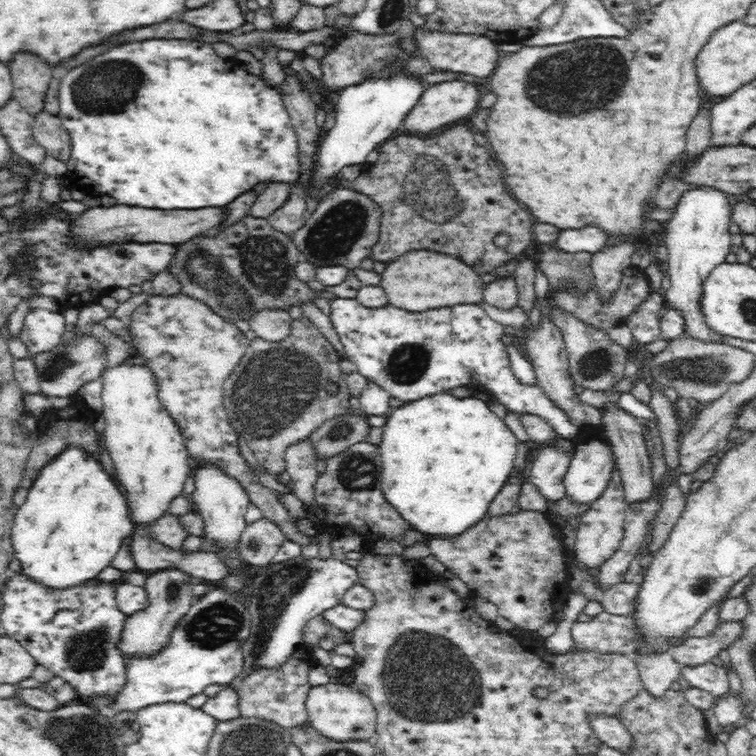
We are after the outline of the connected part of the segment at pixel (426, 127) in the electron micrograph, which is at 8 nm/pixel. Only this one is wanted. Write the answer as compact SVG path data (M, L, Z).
M461 80L426 86L418 104L409 110L406 118L402 120L401 128L410 134L430 134L434 130L440 130L444 126L450 126L462 120L464 116L470 116L479 106L479 100L482 97L480 87L480 85L467 84Z

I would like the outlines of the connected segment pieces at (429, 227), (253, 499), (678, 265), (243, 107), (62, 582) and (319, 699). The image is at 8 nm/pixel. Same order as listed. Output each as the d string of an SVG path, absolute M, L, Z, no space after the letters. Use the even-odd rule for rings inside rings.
M398 136L398 144L394 140L384 142L377 148L379 159L370 166L368 170L361 171L359 176L351 181L352 190L366 195L378 204L378 210L382 212L380 220L381 227L378 230L380 240L372 247L370 258L373 261L391 263L398 256L406 254L408 250L434 250L442 254L452 254L464 264L474 269L478 275L492 273L494 268L510 262L516 254L520 254L530 242L532 242L532 231L535 226L531 211L512 196L508 191L503 174L500 175L498 184L476 184L472 192L460 192L450 176L450 170L444 162L440 162L434 156L428 156L428 142L420 136ZM406 154L406 172L392 170L396 164L396 158ZM506 232L510 242L506 248L498 248L494 239L501 233Z
M182 292L172 296L150 294L146 302L133 310L128 326L133 352L146 360L143 365L154 377L162 406L178 425L193 469L200 466L220 468L238 480L248 494L249 503L258 507L264 517L274 521L289 542L299 546L312 542L318 544L318 535L310 537L297 529L296 521L278 502L275 491L262 486L260 478L240 454L239 434L230 423L223 403L223 384L249 345L244 333L233 321L222 318L206 303Z
M692 186L686 192L682 192L664 234L664 244L668 250L667 276L670 279L670 286L664 297L665 306L675 306L683 312L685 316L683 335L704 342L721 342L721 335L714 333L702 322L698 300L702 296L702 282L714 267L724 262L732 246L730 236L735 229L732 211L728 194L723 190L708 186Z
M144 40L132 42L118 48L112 48L88 64L71 68L60 81L59 112L56 114L62 126L69 132L71 140L71 155L65 162L67 175L86 192L106 194L116 198L120 204L128 206L144 206L144 208L204 208L204 206L226 206L236 196L244 194L257 184L283 183L297 186L301 175L299 159L299 144L291 123L289 112L286 110L282 93L276 87L267 86L261 76L254 76L242 70L232 68L230 62L220 58L212 46L194 40Z
M68 444L67 448L63 450L59 456L52 458L50 463L47 463L36 480L31 485L28 491L26 501L22 506L18 507L12 527L11 539L13 542L14 550L16 551L16 559L21 563L21 572L28 576L31 576L34 580L37 580L40 584L51 586L52 588L66 588L66 586L74 586L76 584L82 584L84 580L90 580L90 578L96 578L104 570L111 566L112 560L117 555L124 538L128 538L134 530L134 522L130 518L129 508L122 488L118 485L116 480L113 480L108 476L108 472L102 468L102 462L96 455L90 455L86 453L84 445Z
M328 683L313 686L306 696L305 710L308 713L310 726L318 731L324 739L336 743L348 741L368 741L375 737L377 712L366 695L342 683Z

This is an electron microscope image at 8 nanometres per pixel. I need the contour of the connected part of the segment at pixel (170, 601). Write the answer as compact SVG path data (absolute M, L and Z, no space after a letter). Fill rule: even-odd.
M166 568L162 571L147 574L145 585L148 593L149 607L143 611L129 615L125 622L125 629L119 642L119 648L128 657L138 656L138 654L152 654L158 652L170 638L170 632L179 620L190 610L190 606L195 601L192 595L192 578L194 576L178 568Z

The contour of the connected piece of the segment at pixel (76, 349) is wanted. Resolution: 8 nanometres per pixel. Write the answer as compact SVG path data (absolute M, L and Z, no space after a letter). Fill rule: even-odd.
M83 335L72 344L60 344L53 351L37 354L32 359L40 379L40 394L50 398L76 395L84 382L100 378L106 368L106 355L104 345L92 335Z

